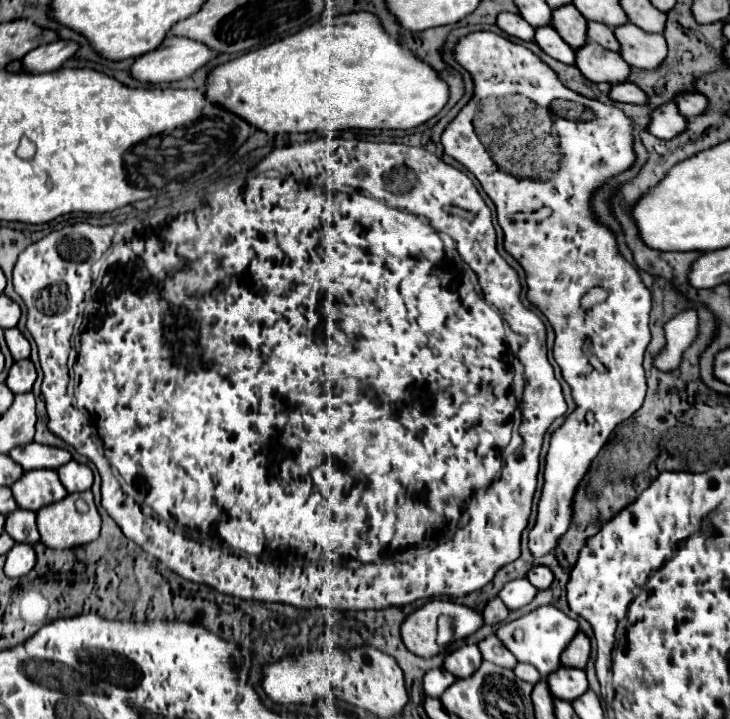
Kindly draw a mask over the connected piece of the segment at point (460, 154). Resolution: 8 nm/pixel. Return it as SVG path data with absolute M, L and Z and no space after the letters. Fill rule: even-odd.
M472 99L460 113L458 117L446 127L442 133L442 145L446 155L462 163L466 169L474 173L474 177L480 181L484 193L494 201L496 211L498 211L498 223L504 231L504 247L506 251L524 267L526 271L526 283L528 283L528 299L548 317L548 321L554 327L556 333L556 343L554 343L554 359L562 369L562 377L566 383L572 387L572 397L576 401L574 413L564 421L564 425L558 429L562 437L574 435L574 439L552 439L550 449L546 455L546 471L544 479L550 479L544 483L544 491L538 503L538 517L536 525L528 535L528 547L534 557L542 557L550 551L556 549L560 537L570 529L572 525L572 503L574 503L574 493L588 473L592 459L598 455L598 451L604 447L608 441L610 433L626 421L632 413L636 413L642 407L644 395L646 395L646 379L644 379L644 369L642 369L642 359L644 359L644 349L650 341L650 329L648 329L648 313L650 313L650 289L642 283L638 267L628 263L620 249L614 231L600 223L592 211L592 197L594 193L608 181L618 177L620 173L628 171L636 163L636 153L634 153L634 123L632 119L613 104L596 103L592 109L594 117L590 121L566 121L566 119L556 119L556 131L560 137L560 151L564 155L564 163L560 171L550 179L550 181L530 181L530 179L516 179L512 175L490 175L492 165L490 165L490 155L486 153L484 145L480 143L478 135L474 133L472 119L476 115L476 101ZM542 207L550 207L554 213L550 219L542 223L514 223L510 217L518 211L538 211ZM592 287L602 287L610 293L610 297L602 303L596 303L590 309L582 309L580 301L582 297L592 289ZM584 339L590 339L590 351L600 357L600 361L608 367L608 373L596 371L584 351ZM586 417L594 417L594 423L588 423Z

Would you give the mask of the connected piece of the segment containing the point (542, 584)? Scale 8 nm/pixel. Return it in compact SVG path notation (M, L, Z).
M532 567L528 571L528 579L530 583L536 587L536 589L548 589L554 581L554 573L548 569L548 567Z

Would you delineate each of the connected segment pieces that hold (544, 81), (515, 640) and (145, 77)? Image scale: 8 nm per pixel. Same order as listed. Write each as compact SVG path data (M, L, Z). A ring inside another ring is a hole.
M478 31L478 33L470 33L466 37L460 39L458 47L456 47L456 61L468 69L474 77L476 83L476 91L474 91L474 99L484 99L490 95L512 95L512 93L520 93L524 97L530 97L532 101L540 103L542 107L550 108L556 99L585 100L585 102L599 102L598 100L589 99L574 91L568 89L558 75L552 71L552 77L548 77L548 73L544 73L544 61L534 55L530 49L526 49L524 45L512 43L510 39L492 33L492 31Z
M548 605L548 607L540 607L524 617L520 617L516 621L502 625L496 631L496 635L514 653L514 657L518 661L534 665L542 677L548 677L548 673L554 673L562 665L560 655L568 647L572 637L578 633L578 629L580 627L578 627L576 619L572 619L566 613L562 613L560 609L554 609L552 605Z
M168 37L158 49L142 55L130 71L140 81L168 83L190 77L214 57L216 53L200 41L188 37Z

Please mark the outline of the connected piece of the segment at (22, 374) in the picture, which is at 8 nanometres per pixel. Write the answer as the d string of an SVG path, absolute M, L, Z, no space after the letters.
M22 359L12 365L8 379L6 379L6 385L10 387L12 393L26 393L32 389L34 381L36 381L34 363L30 359Z

